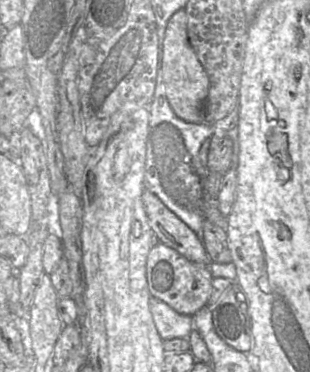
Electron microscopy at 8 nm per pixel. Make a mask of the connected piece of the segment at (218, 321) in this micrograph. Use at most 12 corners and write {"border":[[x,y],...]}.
{"border":[[237,282],[216,304],[217,335],[249,354],[253,339],[246,297]]}

